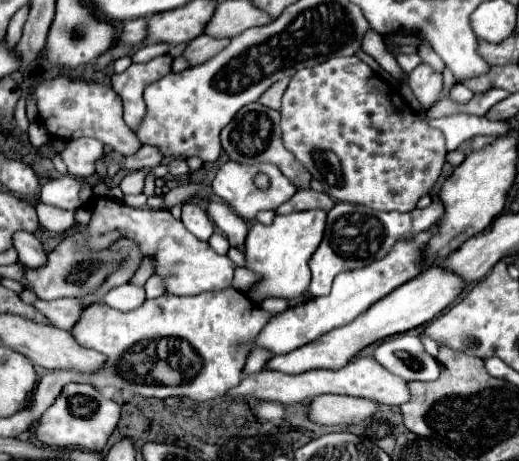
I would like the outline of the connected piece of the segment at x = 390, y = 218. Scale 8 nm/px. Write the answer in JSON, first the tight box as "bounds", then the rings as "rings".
{"bounds":[309,201,443,297],"rings":[[[433,201],[427,209],[413,209],[409,213],[397,213],[397,211],[385,213],[385,211],[371,211],[355,203],[337,203],[327,213],[327,227],[323,241],[309,259],[309,269],[311,269],[309,293],[313,297],[327,295],[333,279],[339,273],[361,269],[377,259],[383,259],[399,239],[411,239],[421,231],[429,231],[441,215],[443,215],[441,201]]]}

